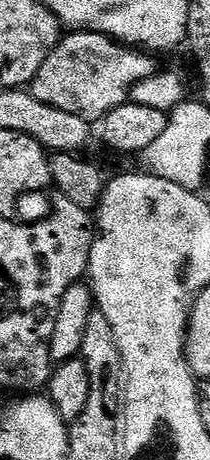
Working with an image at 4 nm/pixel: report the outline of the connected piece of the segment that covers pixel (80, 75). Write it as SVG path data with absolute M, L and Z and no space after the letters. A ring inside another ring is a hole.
M71 31L60 36L57 47L49 51L49 59L41 63L41 71L31 80L29 92L41 103L98 123L109 110L127 104L135 84L156 74L154 60L150 52L113 41L104 33Z

